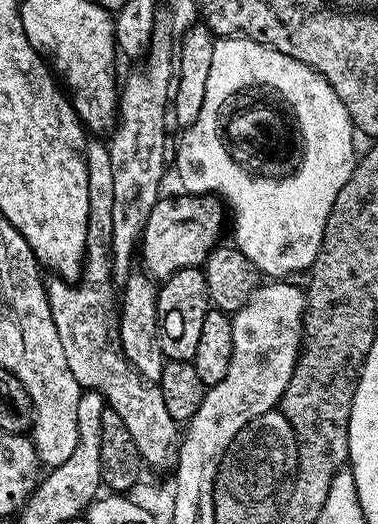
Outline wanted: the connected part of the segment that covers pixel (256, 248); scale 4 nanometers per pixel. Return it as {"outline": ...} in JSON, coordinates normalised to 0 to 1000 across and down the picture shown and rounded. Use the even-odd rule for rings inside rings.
{"outline":[[[606,71],[593,82],[590,139],[606,149],[611,179],[624,185],[672,162],[698,162],[709,172],[735,176],[741,187],[762,195],[772,225],[786,225],[780,242],[807,279],[807,298],[778,334],[754,344],[683,340],[690,342],[680,349],[690,395],[648,395],[627,410],[627,448],[648,456],[643,481],[701,521],[730,510],[757,510],[765,517],[825,511],[833,490],[849,481],[876,391],[886,391],[897,361],[918,353],[939,317],[934,233],[913,195],[833,132],[807,128],[780,116],[780,109],[759,109],[646,71]]]}

